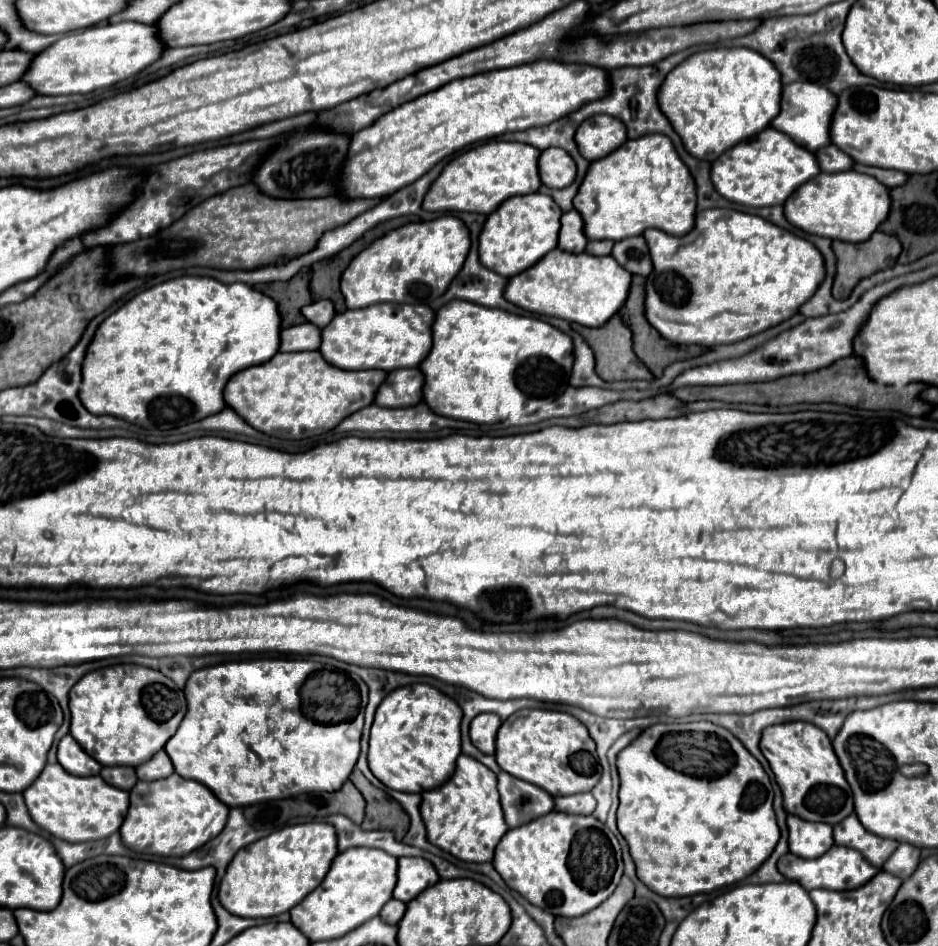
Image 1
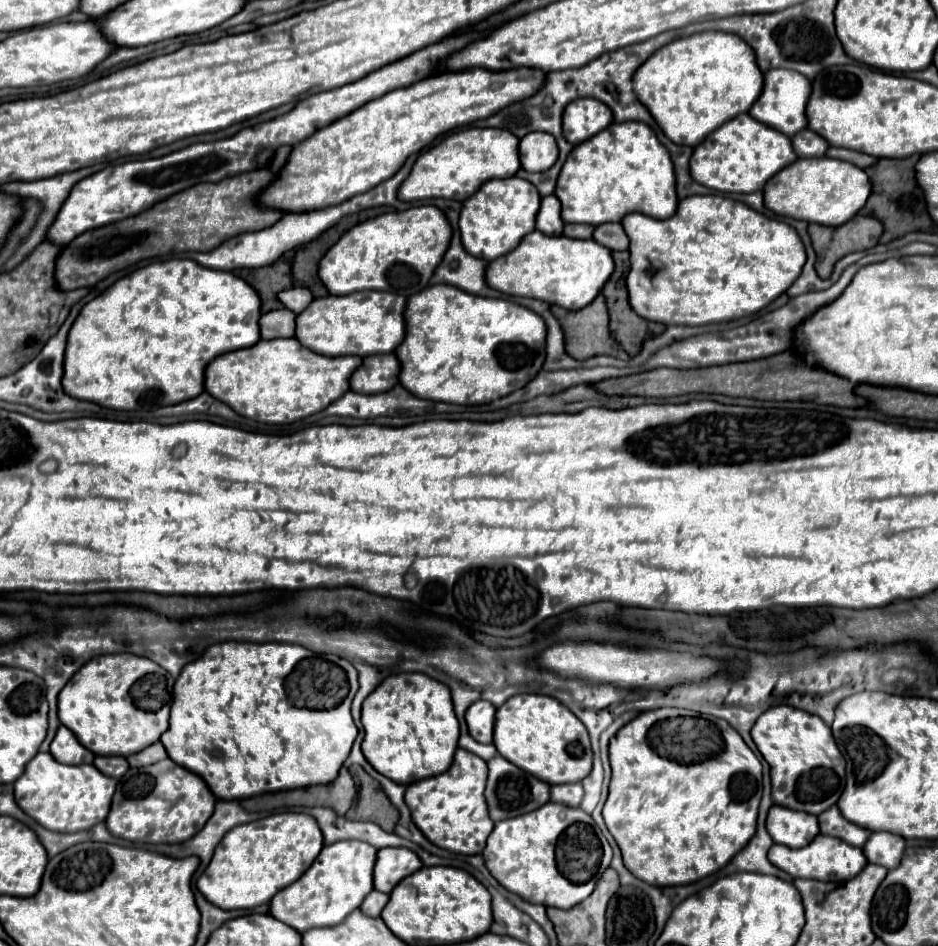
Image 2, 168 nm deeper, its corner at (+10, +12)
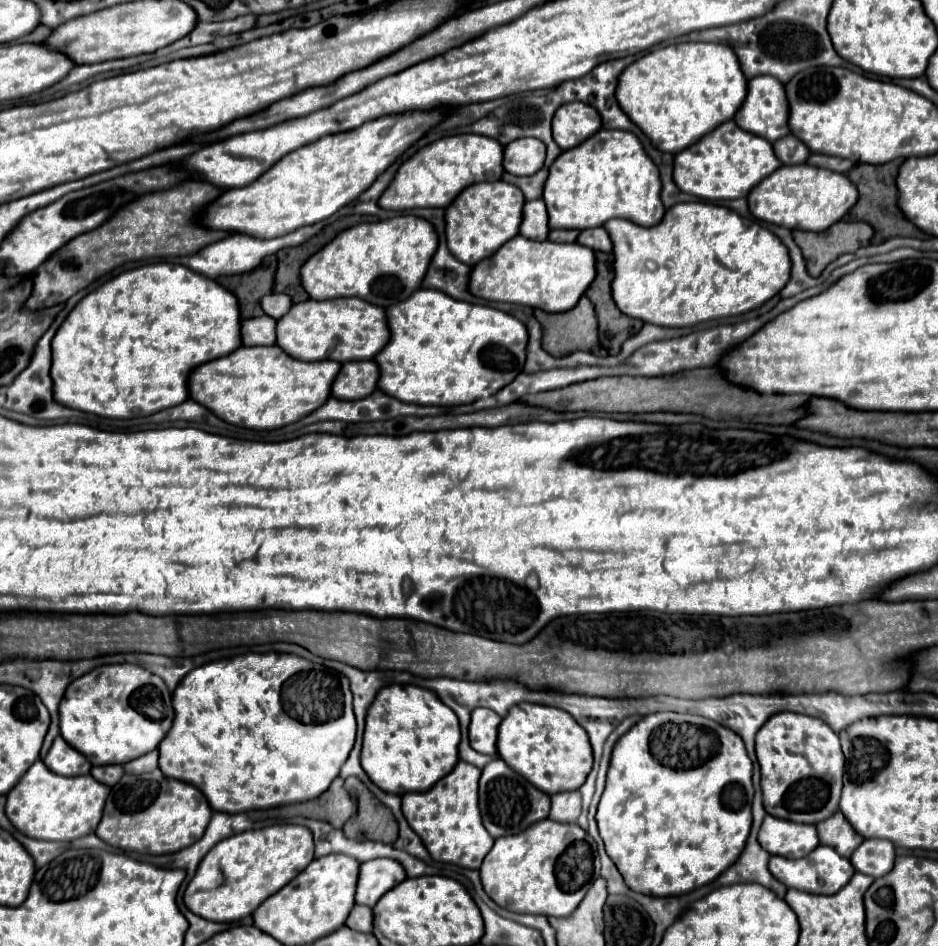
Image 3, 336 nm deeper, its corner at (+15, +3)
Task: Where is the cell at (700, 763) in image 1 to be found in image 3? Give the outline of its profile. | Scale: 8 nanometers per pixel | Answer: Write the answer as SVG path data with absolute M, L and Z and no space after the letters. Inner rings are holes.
M658 712L658 714L648 714L644 716L636 726L632 726L614 746L612 758L610 758L610 768L608 768L608 778L606 778L606 788L598 804L596 812L596 822L600 828L600 836L604 840L606 852L616 864L616 868L622 872L624 882L628 888L640 892L640 894L652 894L652 896L678 896L686 894L698 886L704 886L718 878L730 864L736 862L740 852L744 850L746 838L750 834L750 824L752 824L752 814L750 814L750 804L754 798L754 788L752 788L752 760L746 754L744 742L740 736L736 736L730 728L724 728L722 724L694 716L694 714L676 714L676 712Z

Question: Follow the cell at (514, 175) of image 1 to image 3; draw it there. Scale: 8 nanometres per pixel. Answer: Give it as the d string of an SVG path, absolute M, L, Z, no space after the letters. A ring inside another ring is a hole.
M458 134L432 142L408 158L396 172L392 184L384 190L378 204L384 210L446 208L456 196L476 182L494 182L504 174L504 146L480 134Z

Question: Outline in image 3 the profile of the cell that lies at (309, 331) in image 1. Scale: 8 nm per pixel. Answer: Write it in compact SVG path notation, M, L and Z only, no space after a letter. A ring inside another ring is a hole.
M270 316L242 320L242 344L244 346L274 346L276 320L272 320Z

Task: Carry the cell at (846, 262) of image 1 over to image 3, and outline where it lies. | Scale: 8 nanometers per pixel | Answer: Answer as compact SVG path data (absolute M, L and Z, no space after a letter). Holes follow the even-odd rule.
M836 222L826 232L800 232L794 230L794 242L800 246L808 274L818 278L822 270L842 254L856 252L870 244L874 230L866 222Z

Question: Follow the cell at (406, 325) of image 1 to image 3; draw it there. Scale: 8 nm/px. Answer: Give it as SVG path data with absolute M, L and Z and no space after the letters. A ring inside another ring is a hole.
M336 298L324 302L306 300L294 304L290 312L280 318L276 334L278 346L298 360L336 360L340 364L352 360L370 360L390 340L386 310L360 298Z

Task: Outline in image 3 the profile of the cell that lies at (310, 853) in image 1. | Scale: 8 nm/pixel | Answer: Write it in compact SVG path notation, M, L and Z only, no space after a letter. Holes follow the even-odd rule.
M274 824L224 838L204 856L196 876L184 892L184 904L216 922L234 922L252 914L268 896L284 888L314 860L314 840L306 826Z

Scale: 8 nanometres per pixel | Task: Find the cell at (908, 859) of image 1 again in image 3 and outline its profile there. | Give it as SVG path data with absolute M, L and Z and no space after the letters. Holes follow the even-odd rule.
M864 840L856 852L852 854L850 862L856 872L864 872L872 878L886 876L894 864L894 844L888 840Z

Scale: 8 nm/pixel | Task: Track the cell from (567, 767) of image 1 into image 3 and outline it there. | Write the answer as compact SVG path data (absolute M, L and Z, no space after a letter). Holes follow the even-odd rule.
M518 704L512 706L508 716L500 722L500 736L498 736L498 756L514 770L520 772L530 784L540 788L546 794L556 794L564 790L578 790L588 772L592 770L592 748L588 742L588 734L582 726L564 710L540 704Z

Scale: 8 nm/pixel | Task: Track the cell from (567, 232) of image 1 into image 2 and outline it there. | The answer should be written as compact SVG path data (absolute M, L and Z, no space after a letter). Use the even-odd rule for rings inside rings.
M547 195L541 199L541 207L537 211L535 229L545 235L561 235L563 221L561 221L561 203L555 195Z

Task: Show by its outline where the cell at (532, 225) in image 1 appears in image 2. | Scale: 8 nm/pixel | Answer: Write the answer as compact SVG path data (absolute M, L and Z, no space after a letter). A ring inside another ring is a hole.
M507 177L507 179L489 179L483 187L477 189L469 199L463 201L459 215L459 231L461 243L465 251L477 255L485 261L493 261L517 247L517 243L535 229L535 217L541 203L541 195L533 183Z

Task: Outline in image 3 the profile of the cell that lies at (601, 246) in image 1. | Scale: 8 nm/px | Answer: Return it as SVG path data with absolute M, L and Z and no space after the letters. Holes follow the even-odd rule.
M552 230L548 240L554 240L554 242L576 242L578 234L580 234L578 230Z

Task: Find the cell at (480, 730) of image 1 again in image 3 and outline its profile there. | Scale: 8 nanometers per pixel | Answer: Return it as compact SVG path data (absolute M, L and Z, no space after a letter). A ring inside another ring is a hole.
M488 708L472 710L472 720L468 726L470 746L480 754L496 754L496 734L500 716Z

